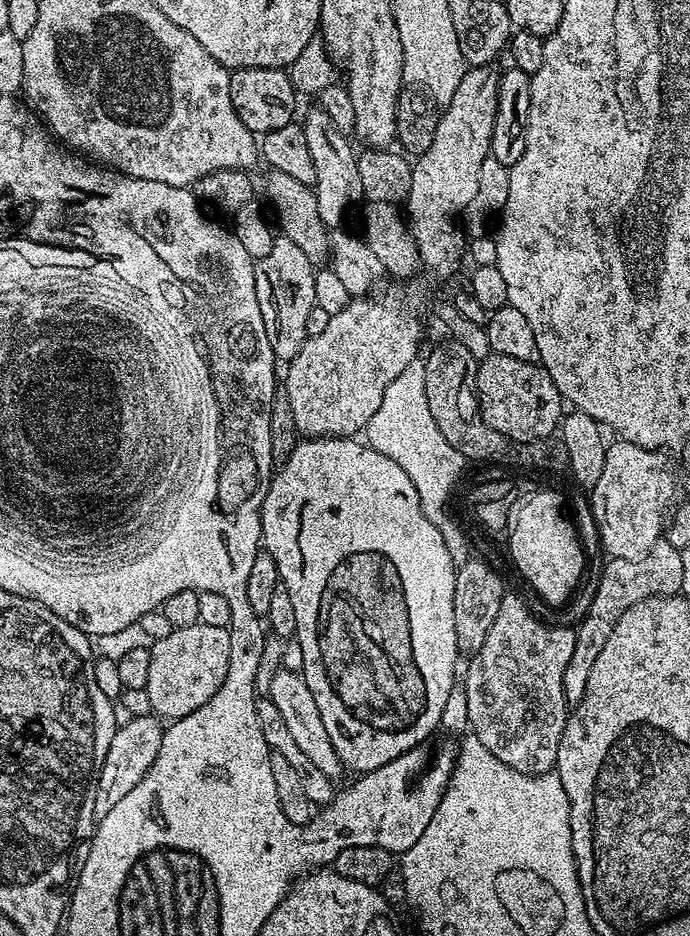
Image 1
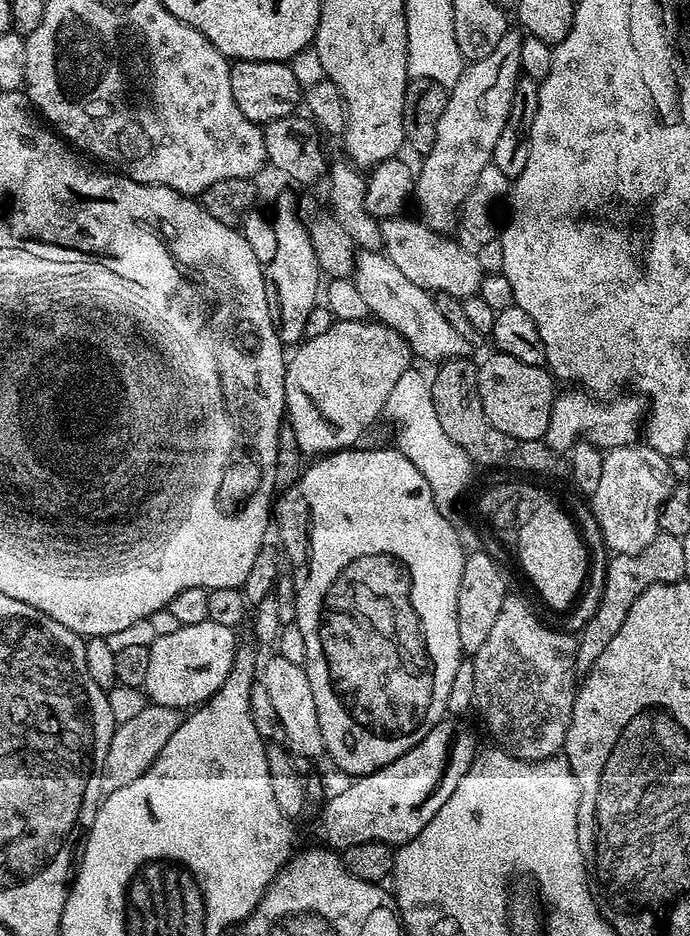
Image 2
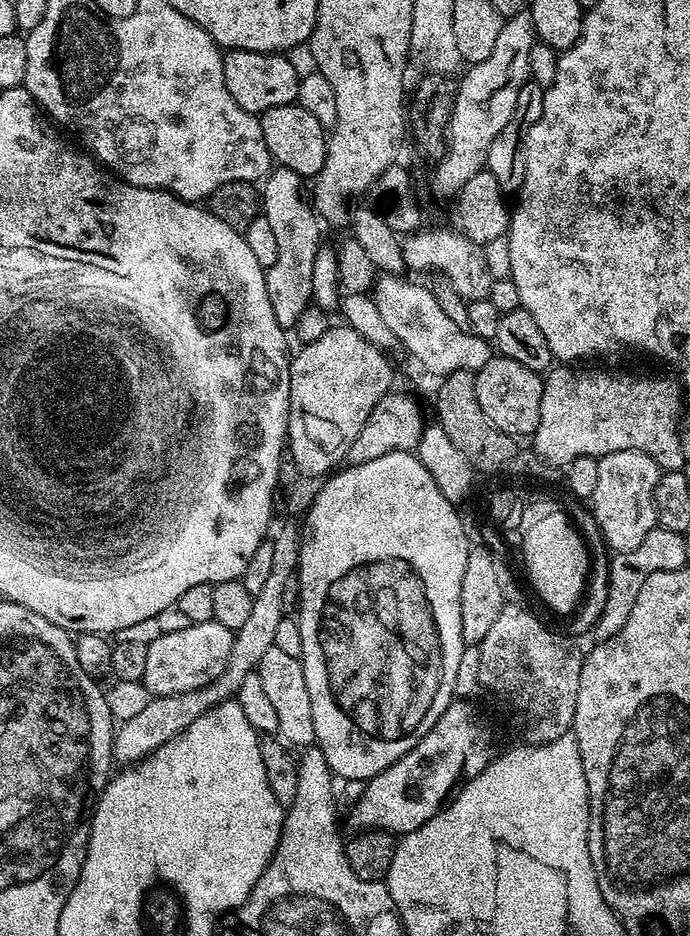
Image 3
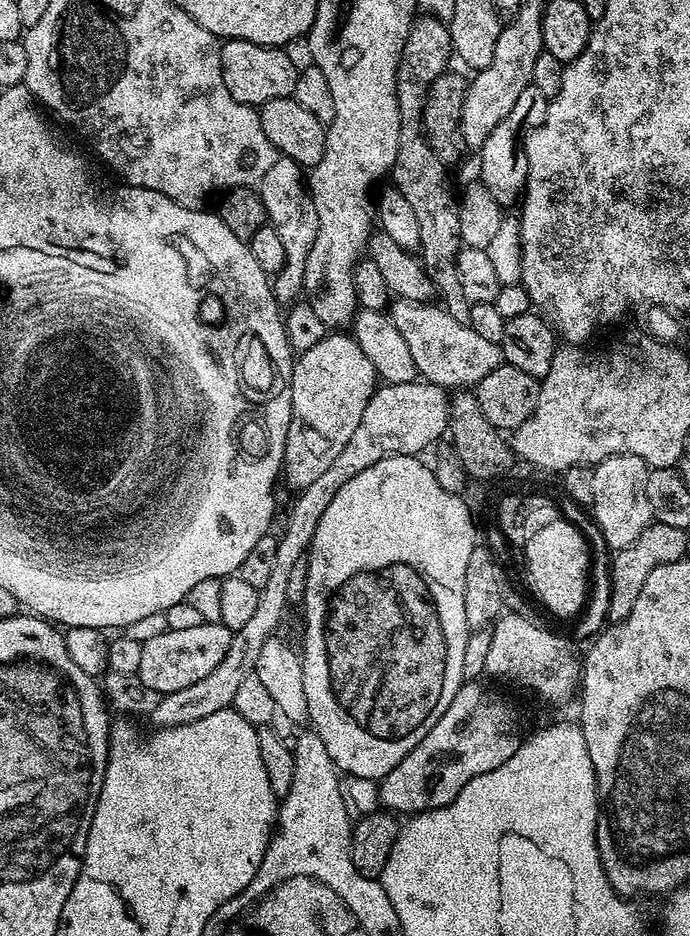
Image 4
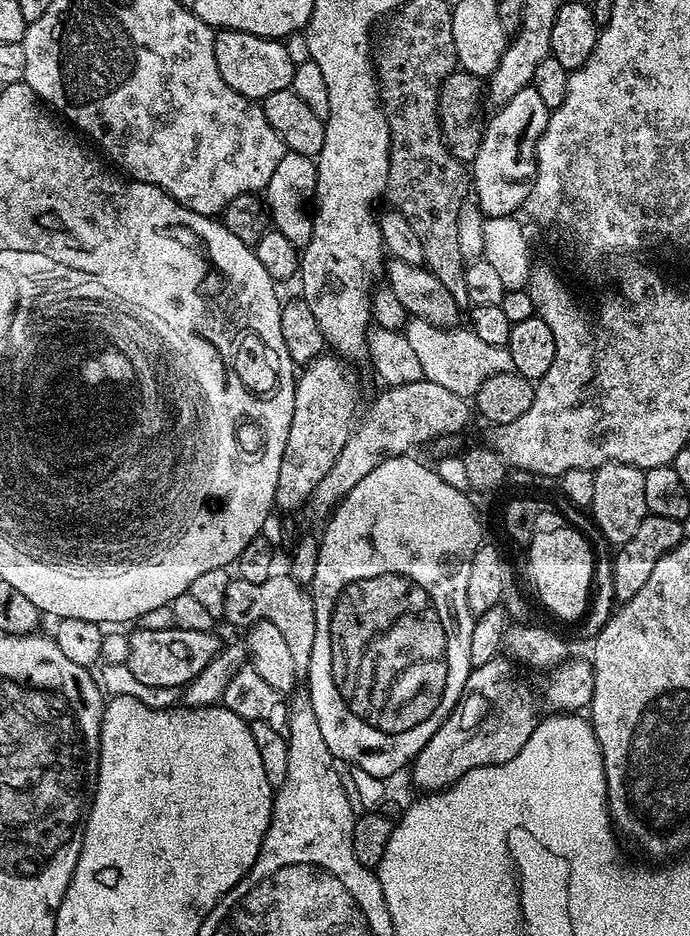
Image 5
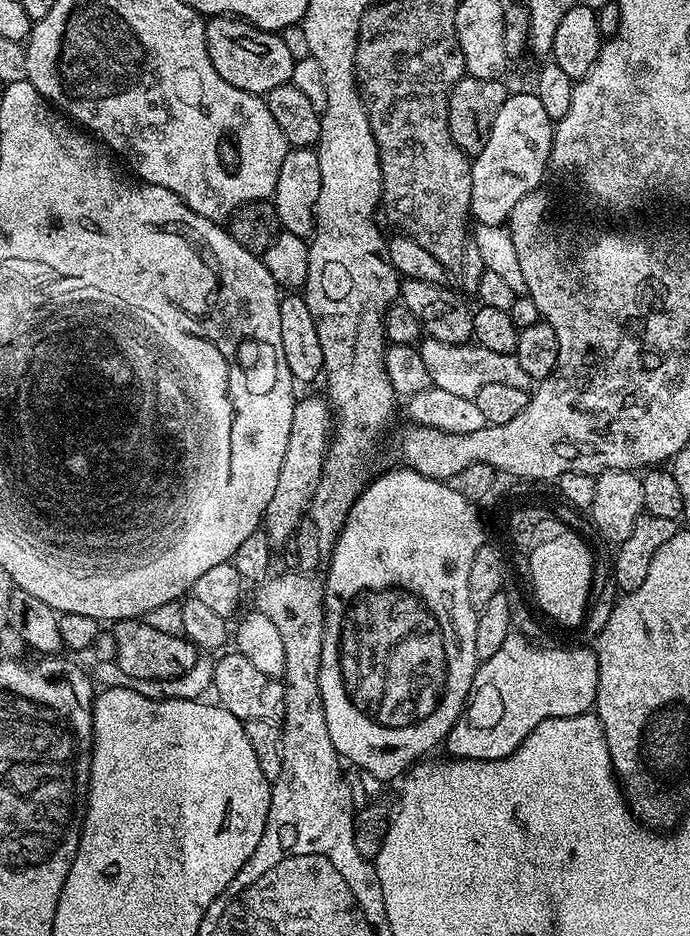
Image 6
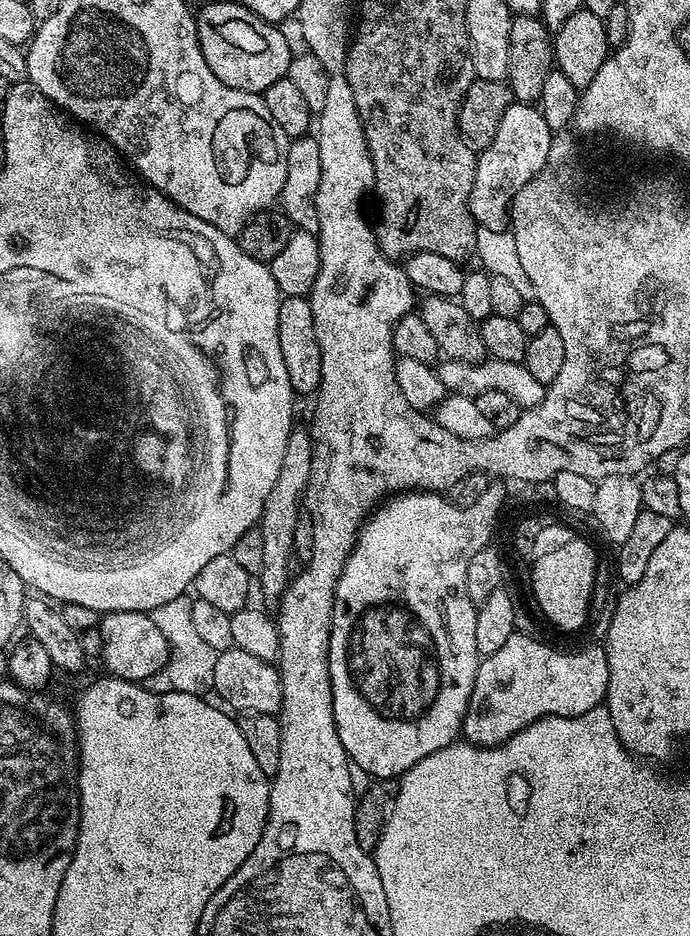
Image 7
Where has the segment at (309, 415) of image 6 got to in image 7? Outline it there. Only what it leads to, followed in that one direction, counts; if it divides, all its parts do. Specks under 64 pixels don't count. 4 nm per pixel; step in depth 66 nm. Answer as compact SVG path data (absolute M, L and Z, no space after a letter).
M300 426L293 427L286 442L286 454L282 454L282 470L278 470L278 482L274 482L274 487L266 497L258 525L262 534L262 570L258 573L258 592L260 588L265 602L272 606L279 605L290 583L287 567L290 555L296 550L294 526L298 526L298 518L302 514L302 501L310 482L311 466L312 437L305 429L303 432Z

